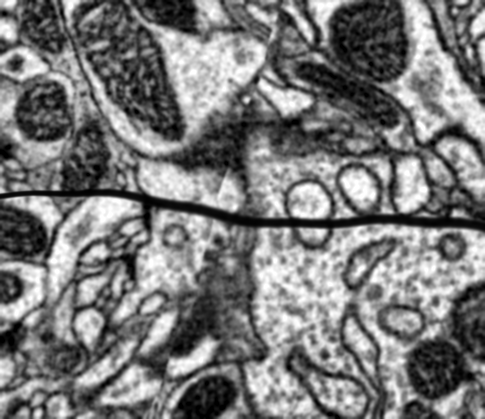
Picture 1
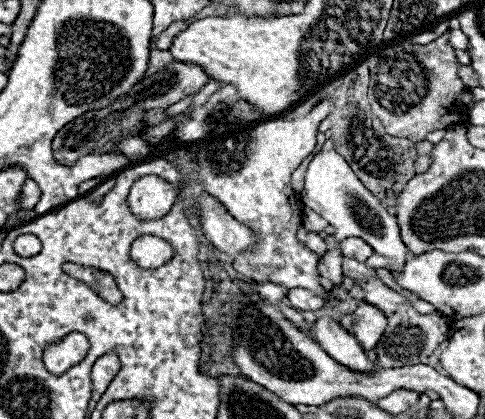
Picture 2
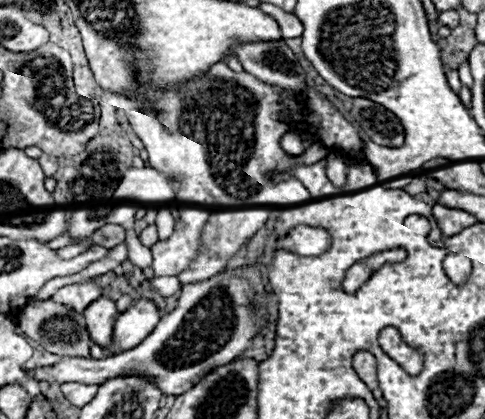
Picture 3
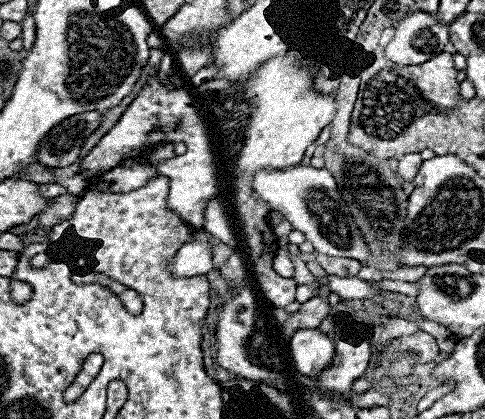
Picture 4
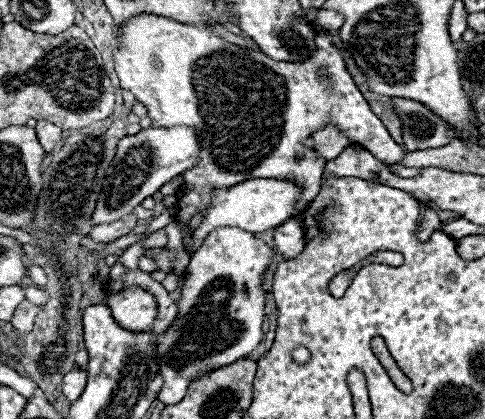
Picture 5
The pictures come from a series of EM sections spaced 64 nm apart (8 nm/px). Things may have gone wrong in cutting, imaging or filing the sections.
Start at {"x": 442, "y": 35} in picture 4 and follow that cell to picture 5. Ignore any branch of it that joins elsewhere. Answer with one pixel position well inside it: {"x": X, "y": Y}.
{"x": 42, "y": 3}

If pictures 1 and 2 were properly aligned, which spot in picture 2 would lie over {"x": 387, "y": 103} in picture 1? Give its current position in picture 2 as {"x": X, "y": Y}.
{"x": 75, "y": 125}

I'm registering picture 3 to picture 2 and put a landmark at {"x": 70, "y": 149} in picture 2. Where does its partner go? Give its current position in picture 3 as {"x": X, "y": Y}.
{"x": 382, "y": 134}

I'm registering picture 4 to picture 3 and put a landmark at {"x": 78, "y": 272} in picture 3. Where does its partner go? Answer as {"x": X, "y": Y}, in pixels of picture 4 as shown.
{"x": 374, "y": 302}

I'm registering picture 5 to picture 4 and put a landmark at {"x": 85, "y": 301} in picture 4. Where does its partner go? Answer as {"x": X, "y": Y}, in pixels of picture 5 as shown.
{"x": 389, "y": 285}

